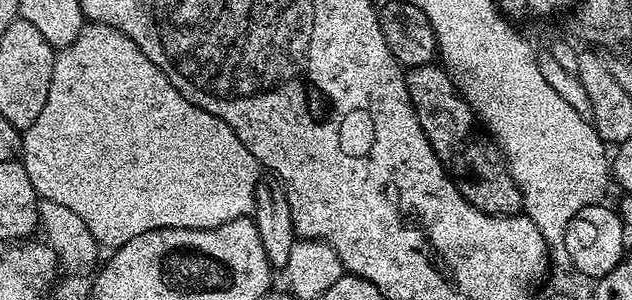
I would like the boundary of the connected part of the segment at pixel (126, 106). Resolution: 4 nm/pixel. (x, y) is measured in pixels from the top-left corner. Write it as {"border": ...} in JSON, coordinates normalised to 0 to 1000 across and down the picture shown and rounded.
{"border":[[[134,77],[127,117],[111,147],[103,147],[89,173],[85,207],[85,260],[79,260],[79,313],[73,313],[73,353],[66,353],[66,380],[54,420],[36,430],[35,440],[35,543],[41,583],[47,590],[47,620],[54,620],[59,653],[65,667],[93,673],[109,700],[117,700],[136,753],[142,753],[142,780],[158,810],[160,830],[182,833],[191,827],[206,793],[218,793],[218,780],[228,780],[231,767],[245,760],[343,760],[366,733],[384,733],[400,717],[405,690],[405,623],[415,593],[415,553],[389,500],[383,460],[351,407],[339,380],[307,353],[286,313],[278,290],[218,167],[218,153],[199,113],[188,107],[185,93],[176,93],[166,80]]]}

